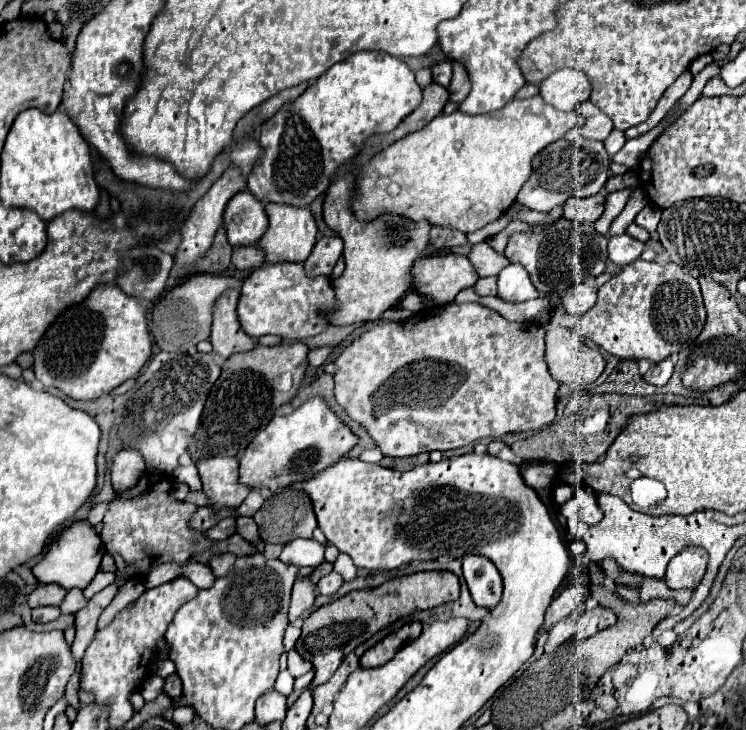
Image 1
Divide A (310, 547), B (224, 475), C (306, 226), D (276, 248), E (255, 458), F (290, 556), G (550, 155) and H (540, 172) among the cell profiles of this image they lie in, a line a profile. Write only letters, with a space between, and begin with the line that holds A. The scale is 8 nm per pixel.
A F
B
C D
E
G H

